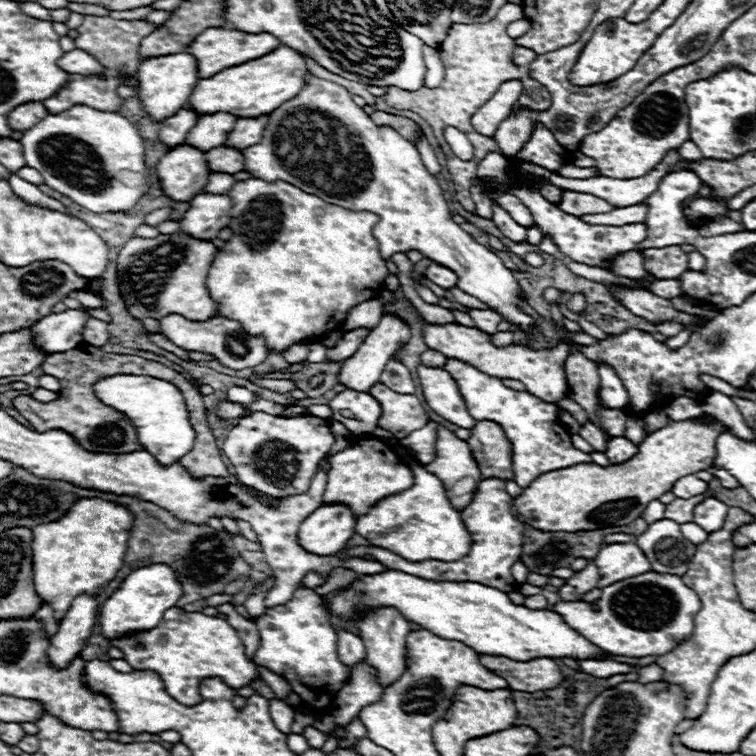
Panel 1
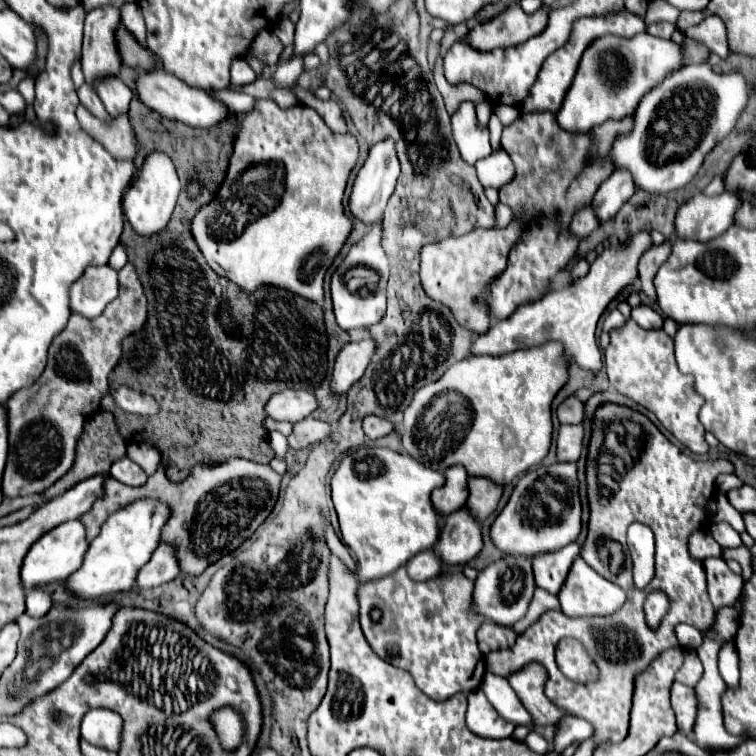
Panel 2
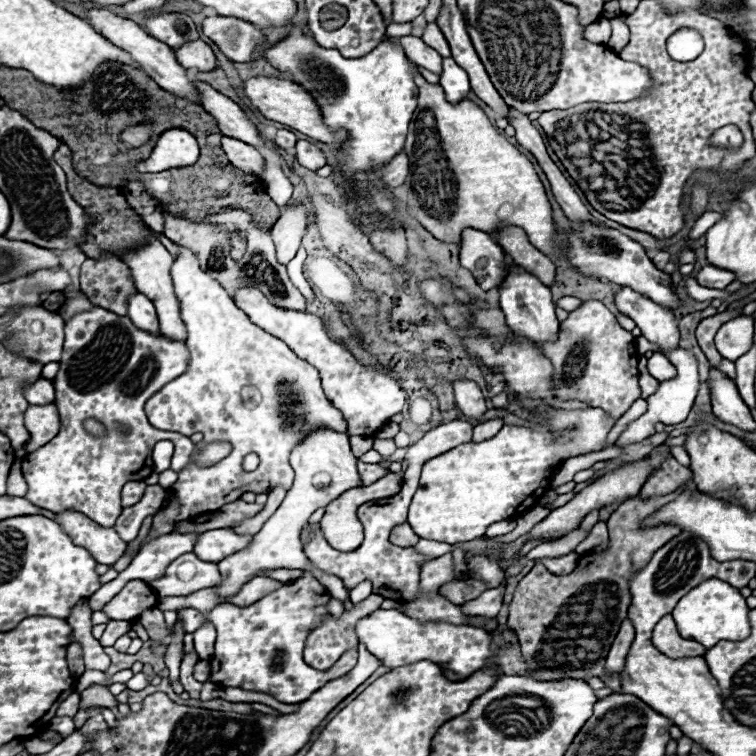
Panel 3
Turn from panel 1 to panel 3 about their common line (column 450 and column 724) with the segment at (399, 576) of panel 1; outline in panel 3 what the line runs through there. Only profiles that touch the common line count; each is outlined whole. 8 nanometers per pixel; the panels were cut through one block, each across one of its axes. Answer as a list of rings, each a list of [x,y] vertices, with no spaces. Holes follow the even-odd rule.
[[[710,578],[692,588],[672,612],[680,636],[688,636],[690,640],[700,640],[706,648],[712,648],[720,640],[744,640],[748,636],[748,612],[746,600],[738,592],[738,588],[722,582],[718,578]]]

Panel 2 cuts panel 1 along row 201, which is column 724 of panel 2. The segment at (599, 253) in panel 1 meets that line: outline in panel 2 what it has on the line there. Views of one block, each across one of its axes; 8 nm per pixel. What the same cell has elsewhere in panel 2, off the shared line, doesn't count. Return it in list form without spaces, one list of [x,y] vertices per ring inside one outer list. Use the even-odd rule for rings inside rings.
[[[716,522],[710,526],[710,534],[714,536],[714,540],[722,546],[722,548],[736,548],[742,544],[740,540],[740,534],[730,526],[730,524],[724,524],[724,522]]]

